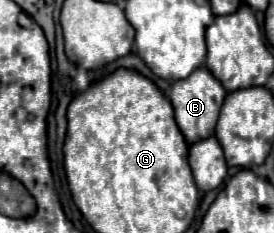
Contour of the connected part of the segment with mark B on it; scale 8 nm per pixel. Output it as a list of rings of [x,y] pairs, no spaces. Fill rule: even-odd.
[[[205,66],[191,72],[191,76],[187,76],[187,80],[177,80],[171,86],[169,100],[175,108],[175,120],[189,144],[197,142],[201,138],[207,138],[215,132],[215,122],[219,118],[219,108],[223,104],[225,94],[227,94],[225,88],[219,84],[219,80]]]

